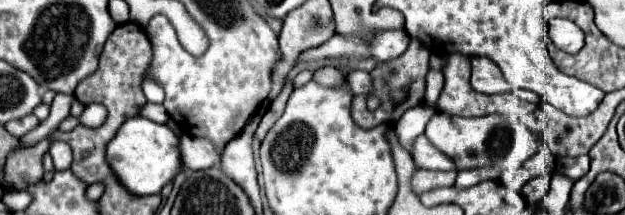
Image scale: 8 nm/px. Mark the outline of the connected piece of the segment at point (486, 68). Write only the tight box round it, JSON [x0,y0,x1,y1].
[472,57,510,95]

